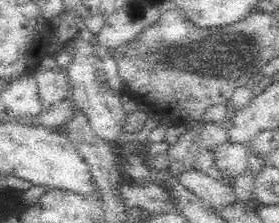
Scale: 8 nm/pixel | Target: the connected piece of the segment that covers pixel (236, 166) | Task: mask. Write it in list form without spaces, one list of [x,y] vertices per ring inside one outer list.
[[[228,141],[213,151],[214,163],[219,169],[219,174],[221,173],[221,176],[223,176],[223,181],[220,182],[233,188],[233,185],[231,185],[233,178],[248,168],[249,151],[248,145],[232,144]]]

